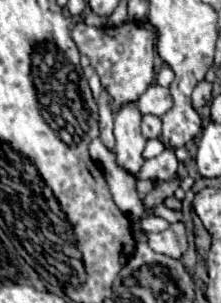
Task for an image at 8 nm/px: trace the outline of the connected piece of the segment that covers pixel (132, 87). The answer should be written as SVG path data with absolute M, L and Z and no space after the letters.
M83 21L75 25L71 37L81 55L87 55L91 67L101 77L103 87L113 97L113 107L119 107L129 101L137 101L149 85L155 83L153 55L155 55L155 33L145 29L141 23L127 21L121 27L107 27L107 33L97 35L97 27L89 27Z

